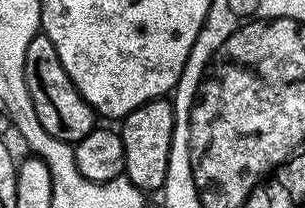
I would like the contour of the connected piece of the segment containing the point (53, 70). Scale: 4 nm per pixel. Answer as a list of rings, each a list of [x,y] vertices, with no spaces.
[[[45,33],[35,34],[33,40],[29,40],[29,48],[25,52],[25,84],[29,88],[33,108],[37,108],[37,120],[41,120],[41,128],[45,128],[49,136],[74,144],[85,140],[85,136],[97,128],[94,108],[84,100],[81,92],[77,92],[73,80],[69,80],[69,72],[65,72],[65,64],[61,64],[61,56],[57,56],[53,40],[49,40]]]

